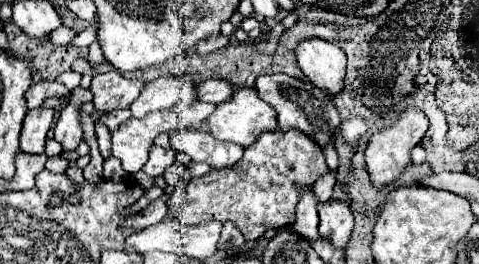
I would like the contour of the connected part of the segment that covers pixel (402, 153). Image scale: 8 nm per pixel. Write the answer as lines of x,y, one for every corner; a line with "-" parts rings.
407,109
405,113
399,115
399,119
393,127
389,127
381,133
375,133
369,139
369,145
365,149
365,163
367,163
367,171
369,171
369,177
371,177
371,183
375,189
385,187
391,181
399,179
399,175
411,163
411,149
421,143
425,131
427,131
427,117
417,109

